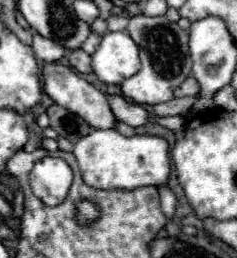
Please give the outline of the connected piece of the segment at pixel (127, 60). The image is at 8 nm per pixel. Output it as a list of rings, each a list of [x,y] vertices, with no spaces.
[[[126,31],[106,33],[102,37],[102,45],[92,55],[92,71],[94,71],[94,75],[106,85],[120,85],[124,79],[138,73],[138,69],[140,69],[140,57],[138,57],[138,47],[132,41],[132,37]]]

